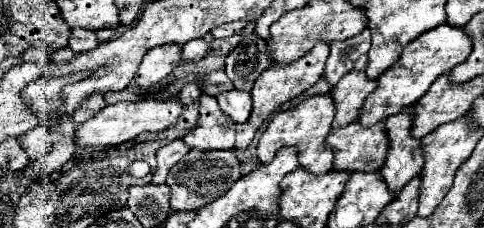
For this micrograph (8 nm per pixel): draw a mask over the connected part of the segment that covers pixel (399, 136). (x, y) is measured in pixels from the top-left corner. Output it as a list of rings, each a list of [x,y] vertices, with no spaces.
[[[406,107],[400,115],[388,117],[384,125],[388,135],[388,153],[380,175],[388,191],[394,195],[398,195],[410,179],[420,175],[424,163],[420,141],[412,137],[410,123],[412,107]]]

